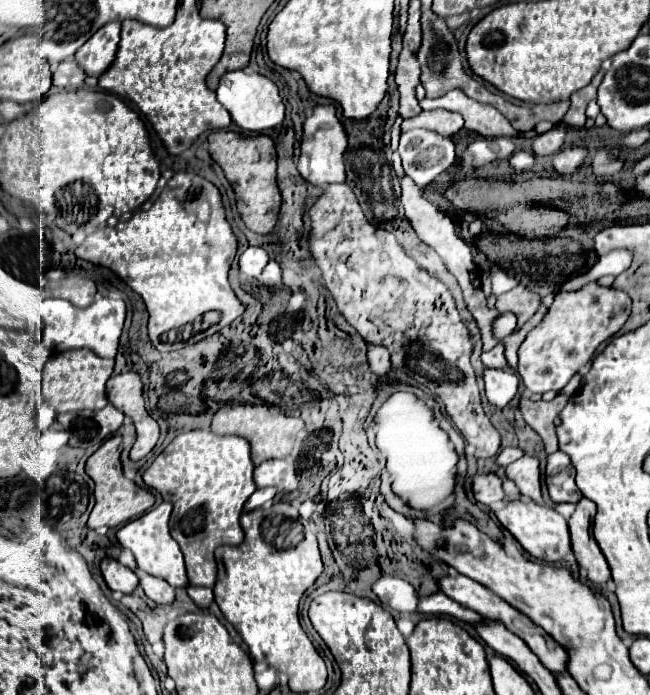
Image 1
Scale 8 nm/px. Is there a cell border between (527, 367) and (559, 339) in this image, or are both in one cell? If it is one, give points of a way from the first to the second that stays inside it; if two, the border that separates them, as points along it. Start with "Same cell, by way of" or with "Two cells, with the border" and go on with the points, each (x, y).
Same cell, by way of (542, 356)

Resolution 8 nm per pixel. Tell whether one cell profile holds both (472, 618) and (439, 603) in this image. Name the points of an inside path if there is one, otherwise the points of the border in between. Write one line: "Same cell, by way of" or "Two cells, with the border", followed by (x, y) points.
Same cell, by way of (455, 612)

